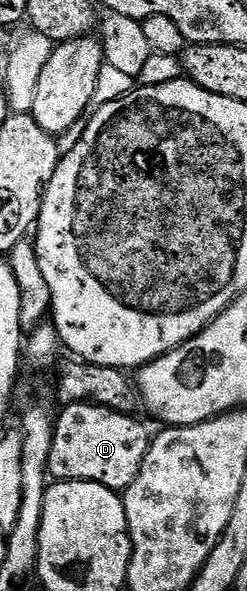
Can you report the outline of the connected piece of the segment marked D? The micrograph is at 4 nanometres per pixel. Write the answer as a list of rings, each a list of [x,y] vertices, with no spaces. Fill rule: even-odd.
[[[69,403],[55,419],[53,449],[49,453],[47,470],[55,481],[72,479],[105,485],[122,493],[141,473],[141,461],[151,444],[152,436],[135,420],[134,414],[122,415],[96,403]]]

